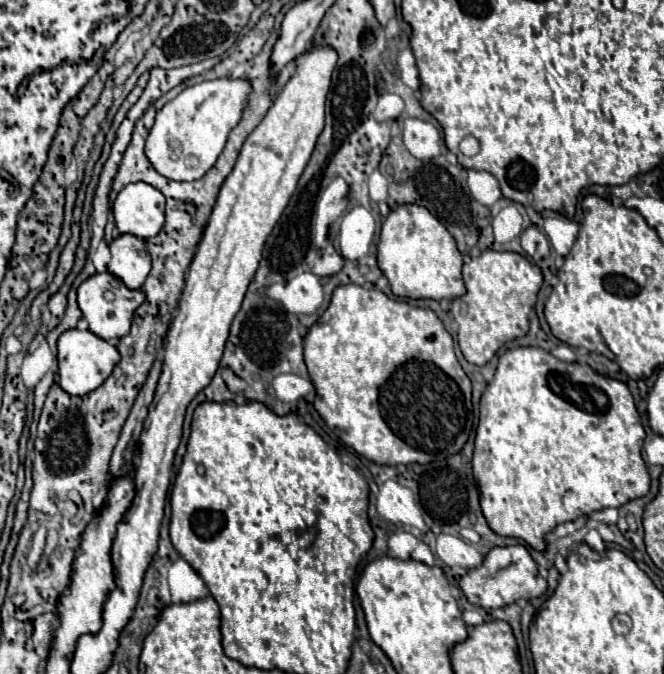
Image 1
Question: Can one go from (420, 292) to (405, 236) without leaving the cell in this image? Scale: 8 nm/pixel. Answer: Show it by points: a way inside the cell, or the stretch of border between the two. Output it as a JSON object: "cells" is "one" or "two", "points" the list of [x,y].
{"cells":"one","points":[[419,277]]}

